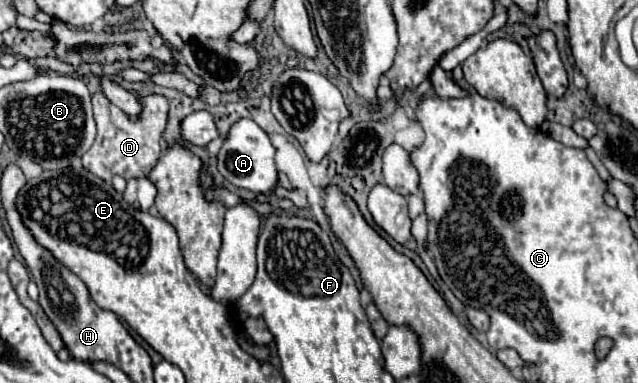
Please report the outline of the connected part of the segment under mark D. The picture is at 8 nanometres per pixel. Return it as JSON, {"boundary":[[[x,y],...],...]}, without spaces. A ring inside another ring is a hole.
{"boundary":[[[103,93],[93,95],[93,113],[97,121],[97,139],[91,149],[83,155],[83,167],[103,181],[111,181],[115,175],[125,179],[147,177],[161,157],[161,133],[167,123],[169,101],[161,95],[139,97],[143,103],[143,113],[137,121],[127,117],[119,107],[115,107]]]}

